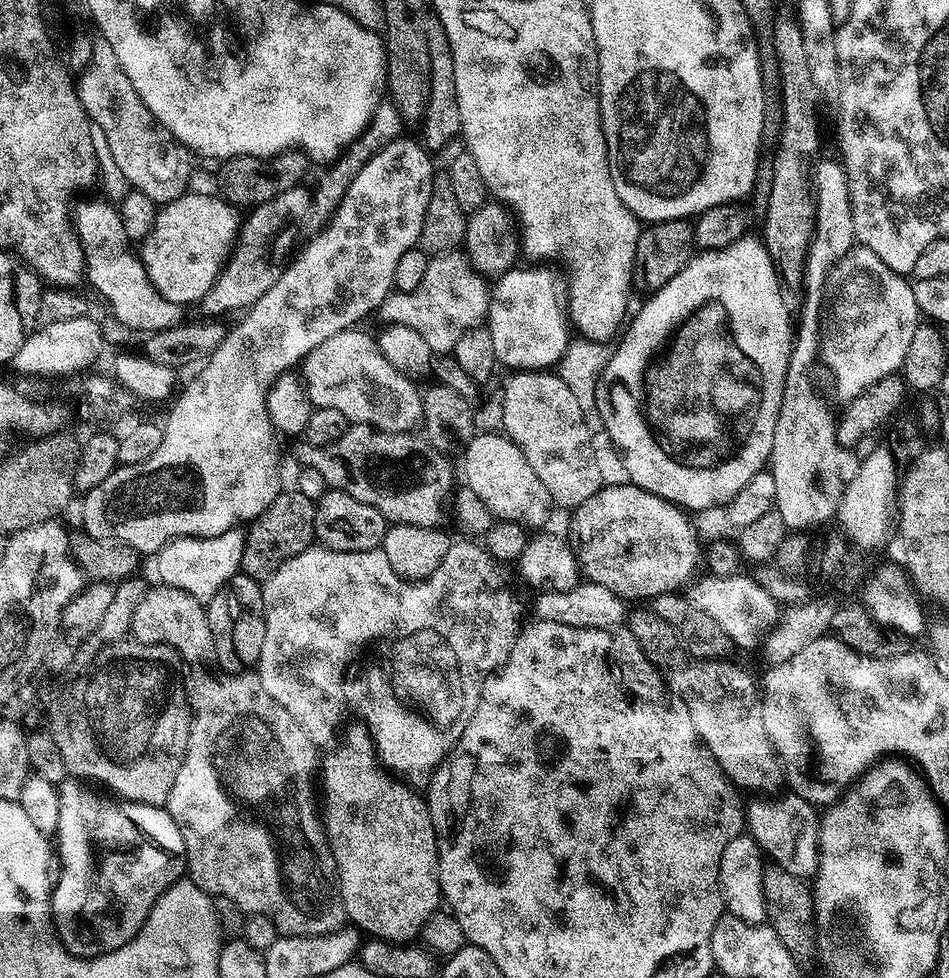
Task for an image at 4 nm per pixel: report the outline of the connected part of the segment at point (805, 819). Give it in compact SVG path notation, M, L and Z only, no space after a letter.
M795 794L787 795L777 797L773 803L768 798L749 803L745 809L745 825L749 835L775 865L798 879L808 880L818 871L813 864L813 845L819 841L820 814L808 800Z

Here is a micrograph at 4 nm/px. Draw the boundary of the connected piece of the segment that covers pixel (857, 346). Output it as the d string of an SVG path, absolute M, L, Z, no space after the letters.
M859 246L851 248L828 275L822 289L827 304L822 316L820 353L836 379L841 401L853 400L879 380L887 380L903 369L906 349L922 323L912 284L904 280L874 250Z

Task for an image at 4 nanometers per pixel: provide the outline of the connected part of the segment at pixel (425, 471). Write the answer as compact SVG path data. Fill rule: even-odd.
M352 424L338 442L315 448L301 443L294 453L301 465L318 470L329 489L337 488L366 506L374 506L389 525L441 527L444 503L452 492L452 464L441 449L435 448L415 431L387 432L371 424Z

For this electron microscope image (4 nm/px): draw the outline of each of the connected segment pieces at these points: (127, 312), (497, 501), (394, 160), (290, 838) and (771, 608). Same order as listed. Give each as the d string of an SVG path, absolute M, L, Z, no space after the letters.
M103 198L97 200L80 200L75 201L74 207L70 212L72 221L72 230L76 233L76 237L80 240L82 254L84 255L84 271L86 273L87 283L92 283L96 287L96 292L109 304L111 315L118 318L118 322L126 322L126 326L130 326L133 333L151 334L160 332L164 328L170 328L174 324L181 323L182 312L181 305L175 304L162 298L158 294L144 270L143 264L140 263L139 257L130 249L130 242L126 238L126 230L122 230L122 218L120 217L117 205Z
M477 431L463 445L464 481L463 483L491 510L497 521L509 520L520 523L527 530L540 530L552 516L554 503L548 490L542 486L541 479L534 474L526 454L507 435L496 432Z
M401 138L390 142L382 150L378 150L378 154L374 154L374 158L370 158L370 162L366 162L366 166L362 166L362 170L358 170L354 182L350 182L350 186L346 190L340 205L336 207L336 212L328 219L327 224L309 239L312 241L297 254L296 261L277 280L275 277L269 283L266 294L262 294L262 298L258 298L258 302L254 302L252 307L239 317L239 319L241 318L240 324L233 329L230 328L225 333L222 346L218 346L218 350L214 350L214 354L208 357L206 363L199 369L201 372L185 386L184 393L173 402L172 409L168 412L168 420L165 419L163 421L162 446L158 446L158 450L152 457L146 458L146 462L125 464L118 467L114 470L114 474L110 474L110 478L106 478L106 482L102 482L98 486L94 486L90 491L83 493L83 531L87 535L93 536L95 540L107 540L117 544L125 544L141 554L147 554L147 552L155 554L171 540L177 540L179 536L221 536L226 530L247 525L255 520L256 517L261 516L266 510L266 506L270 506L270 502L274 502L274 498L282 490L282 455L280 456L280 448L276 445L276 440L278 441L277 433L268 418L267 394L272 388L272 383L279 376L283 376L289 370L295 369L292 367L295 364L297 367L304 357L310 354L310 350L322 346L322 342L326 342L326 338L334 338L334 334L359 325L361 323L359 320L367 312L375 313L379 309L380 303L388 296L388 293L393 291L392 283L394 282L394 270L398 266L398 258L402 258L402 254L406 254L406 250L415 248L420 243L422 222L426 218L426 206L430 202L430 190L432 189L432 178L434 175L432 160L428 156L431 156L429 149L425 148L423 143L416 141L415 144L412 140Z
M302 730L305 736L188 736L188 745L182 766L178 770L178 778L174 778L174 786L170 786L167 810L170 818L182 830L184 843L184 859L187 875L209 896L225 896L230 898L245 914L265 916L274 922L277 933L286 936L322 936L337 932L345 927L346 917L344 903L340 893L340 879L336 873L336 859L332 847L328 844L325 821L316 813L316 792L312 789L312 775L317 775L316 752L318 746Z
M742 572L728 577L706 574L700 585L698 585L698 582L693 587L693 590L695 590L693 594L690 594L690 598L696 608L702 610L703 613L709 614L712 621L718 622L718 626L721 626L723 632L735 647L737 645L740 648L756 647L757 649L767 639L769 633L779 625L778 609L780 609L780 604L769 594L763 583L759 582L758 584L754 579L744 575L745 573Z

